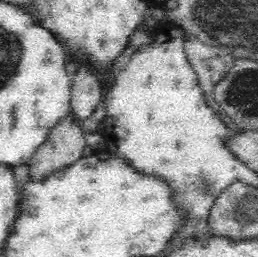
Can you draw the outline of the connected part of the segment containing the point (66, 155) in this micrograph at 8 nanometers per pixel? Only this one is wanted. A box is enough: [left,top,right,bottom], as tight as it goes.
[27,115,86,181]

